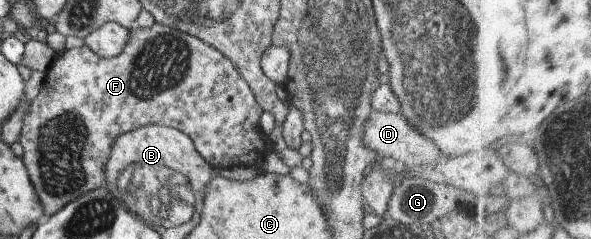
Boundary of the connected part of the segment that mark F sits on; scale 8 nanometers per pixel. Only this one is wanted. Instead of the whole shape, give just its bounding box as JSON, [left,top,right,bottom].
[17,22,270,217]

